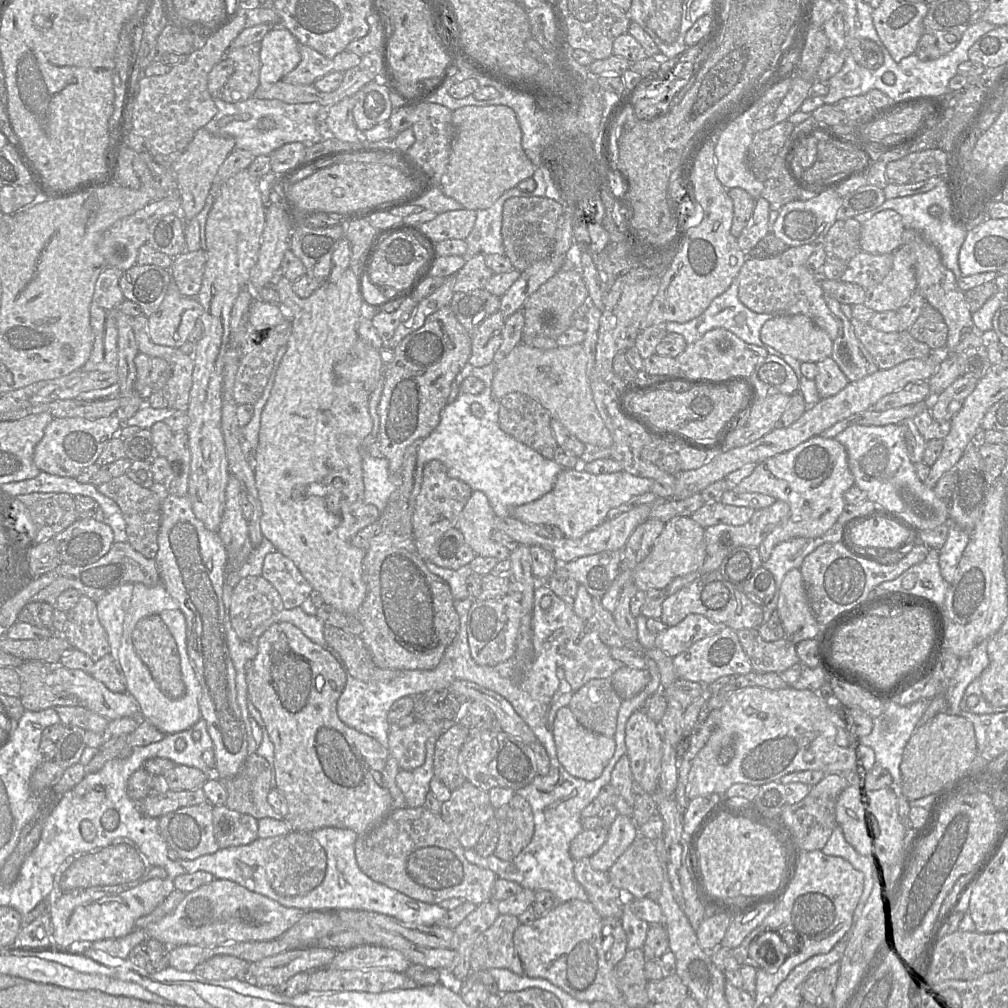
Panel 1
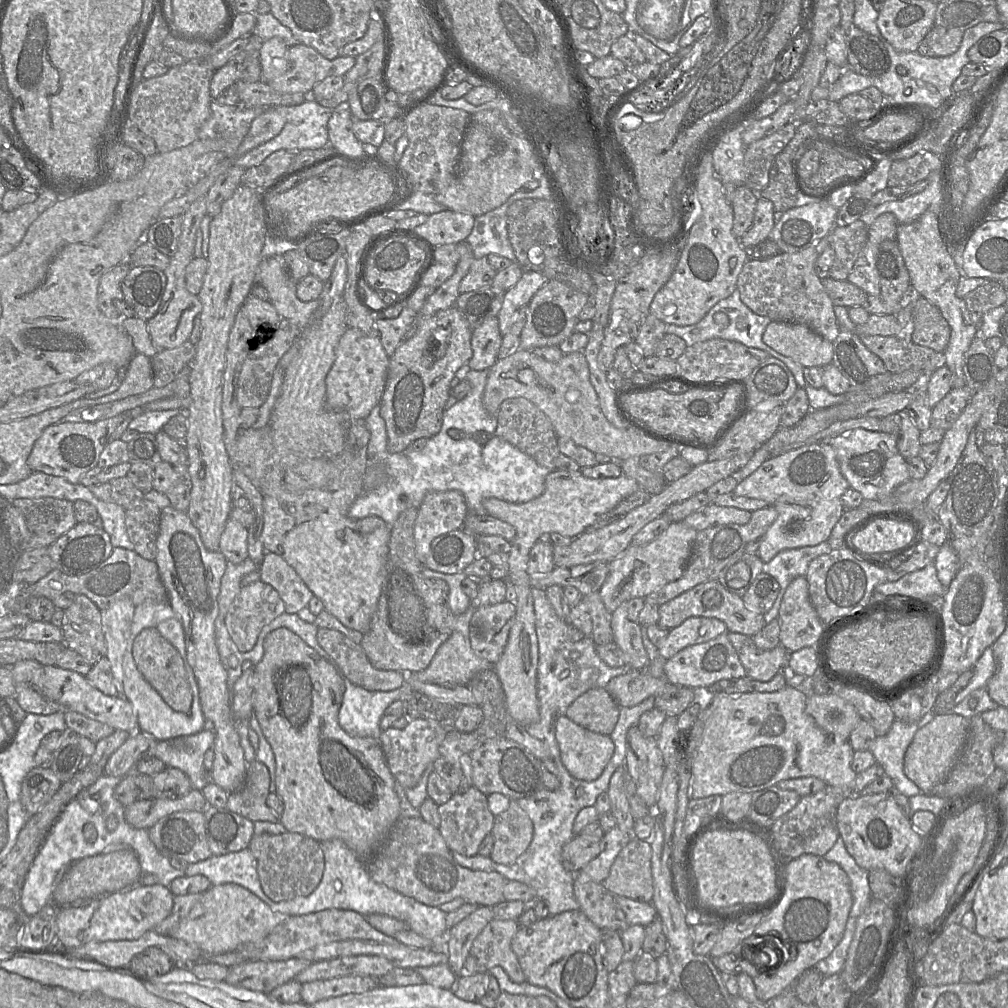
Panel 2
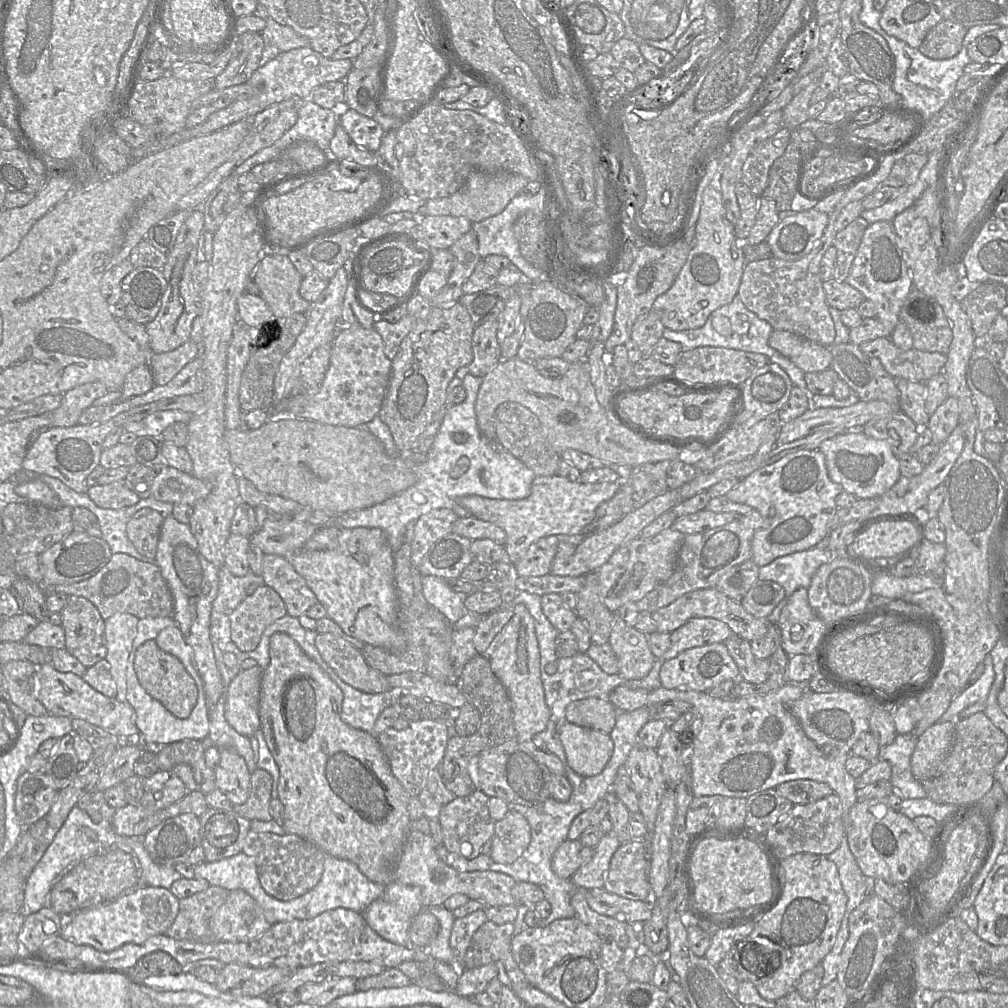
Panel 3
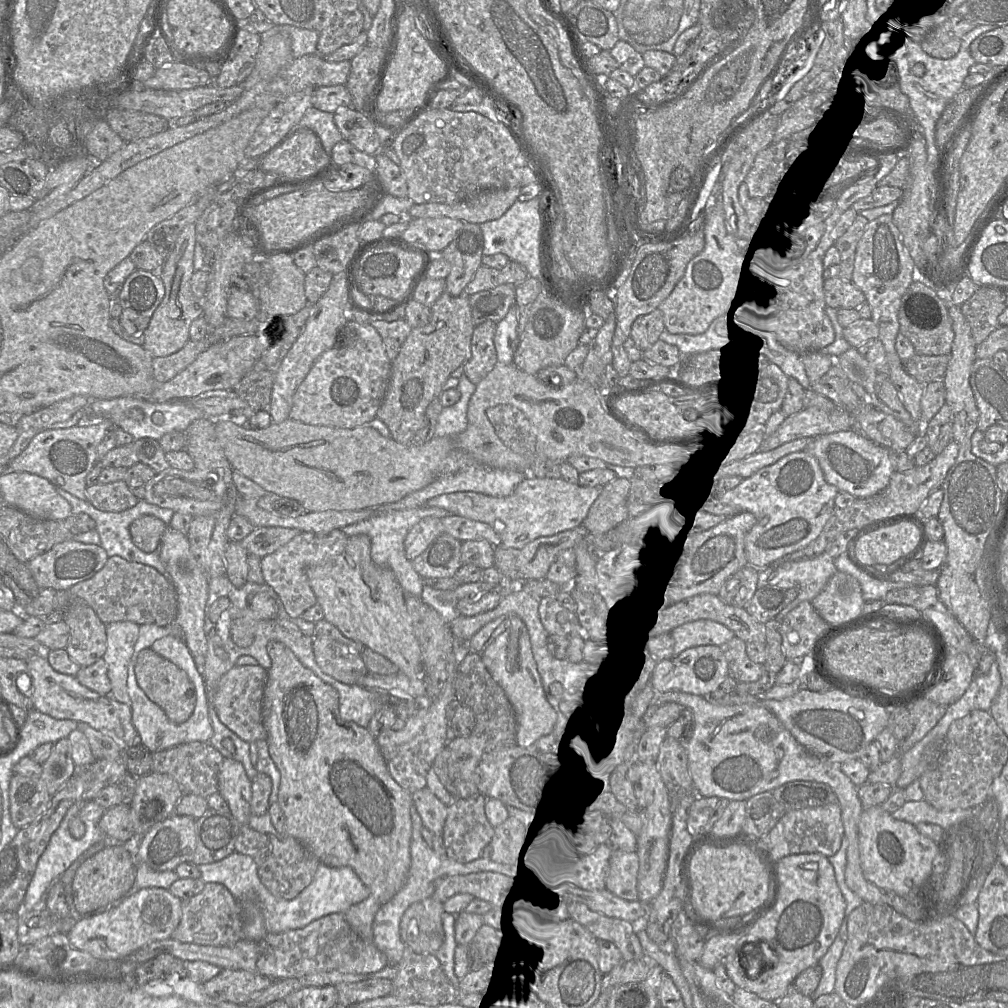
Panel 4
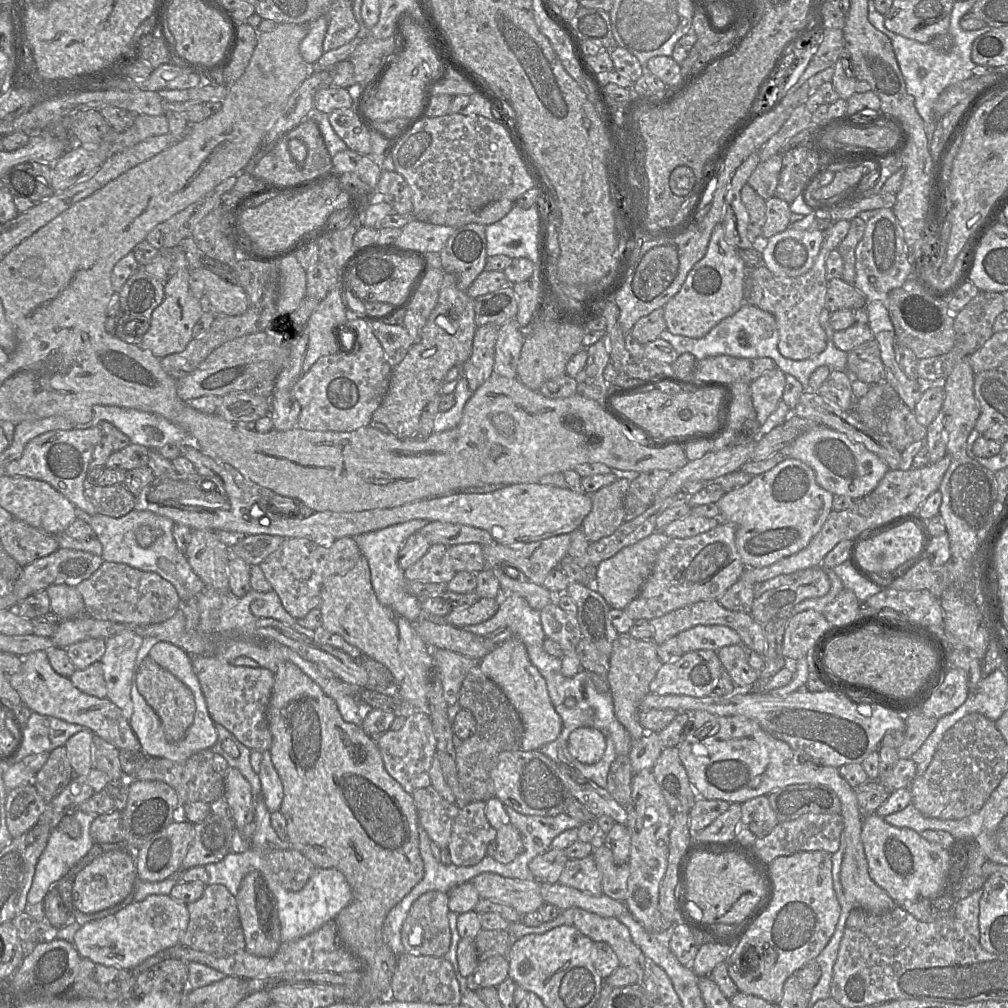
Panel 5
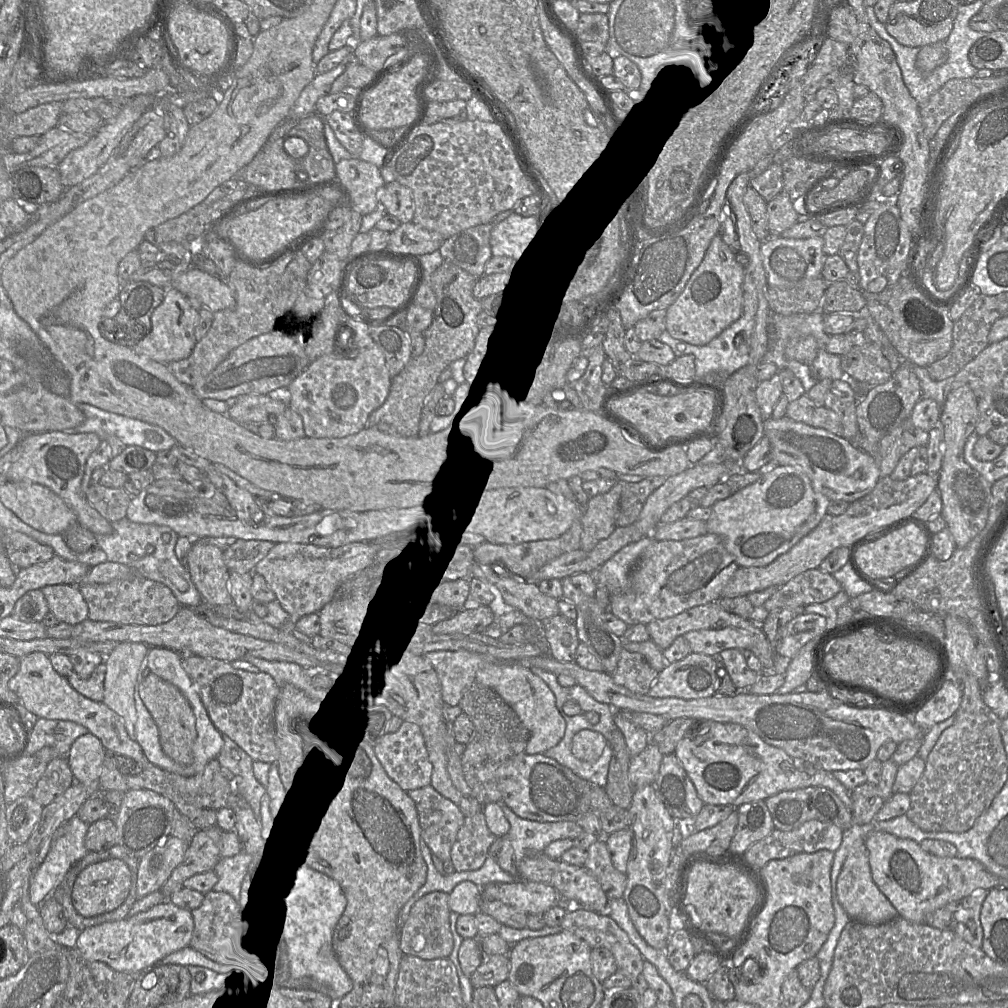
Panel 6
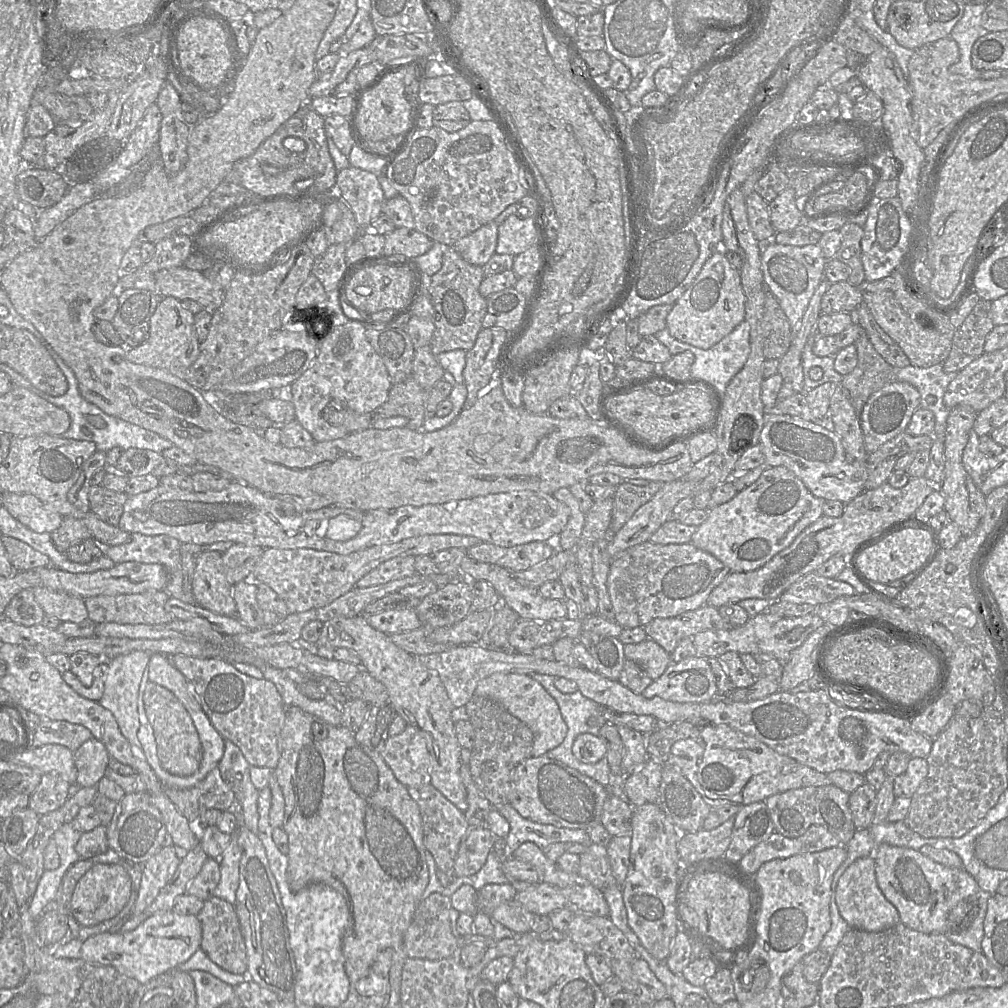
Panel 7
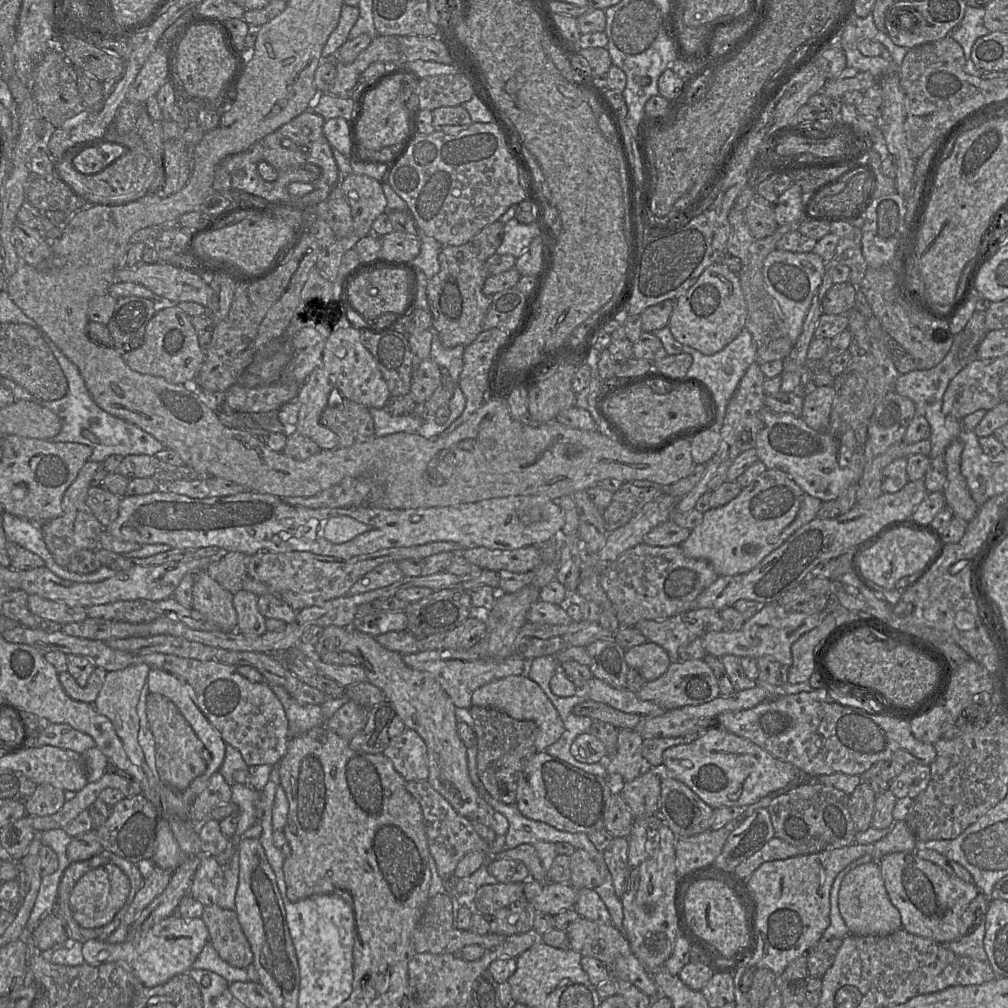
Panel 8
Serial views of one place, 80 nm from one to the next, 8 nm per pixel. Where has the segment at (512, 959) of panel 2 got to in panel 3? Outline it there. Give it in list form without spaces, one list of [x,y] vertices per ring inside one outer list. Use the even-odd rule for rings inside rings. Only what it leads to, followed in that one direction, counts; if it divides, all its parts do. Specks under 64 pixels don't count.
[[[487,920],[470,941],[463,959],[463,969],[471,970],[502,962],[512,983],[512,990],[520,991],[528,988],[530,985],[512,954],[513,936],[513,923],[497,925]]]

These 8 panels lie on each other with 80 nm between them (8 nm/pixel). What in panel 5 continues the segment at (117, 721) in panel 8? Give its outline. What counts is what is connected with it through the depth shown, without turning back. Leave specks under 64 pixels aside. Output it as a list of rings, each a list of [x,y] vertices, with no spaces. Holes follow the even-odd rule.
[[[123,631],[106,639],[101,659],[107,698],[119,707],[129,721],[133,714],[131,680],[143,638],[133,631]]]

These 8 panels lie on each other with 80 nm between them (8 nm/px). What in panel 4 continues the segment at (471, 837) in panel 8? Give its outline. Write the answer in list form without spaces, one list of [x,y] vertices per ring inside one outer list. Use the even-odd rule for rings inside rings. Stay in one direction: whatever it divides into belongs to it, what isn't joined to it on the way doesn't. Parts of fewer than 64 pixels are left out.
[[[427,787],[412,794],[413,804],[424,827],[434,835],[443,833],[448,806],[442,803]]]

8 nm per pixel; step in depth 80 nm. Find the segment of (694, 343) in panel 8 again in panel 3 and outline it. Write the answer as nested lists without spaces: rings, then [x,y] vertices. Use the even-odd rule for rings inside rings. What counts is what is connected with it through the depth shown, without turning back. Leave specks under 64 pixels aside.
[[[710,184],[702,194],[693,247],[674,283],[655,299],[652,310],[670,330],[700,328],[714,310],[729,304],[737,295],[744,266],[742,242],[736,238],[734,225],[726,217],[719,187]]]

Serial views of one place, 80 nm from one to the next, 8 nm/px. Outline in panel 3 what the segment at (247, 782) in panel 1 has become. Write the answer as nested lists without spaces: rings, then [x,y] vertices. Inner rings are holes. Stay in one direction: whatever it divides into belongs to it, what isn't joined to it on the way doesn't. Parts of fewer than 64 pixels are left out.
[[[256,768],[250,774],[251,789],[249,797],[243,804],[233,805],[233,811],[252,821],[270,821],[270,801],[273,778],[266,770]]]

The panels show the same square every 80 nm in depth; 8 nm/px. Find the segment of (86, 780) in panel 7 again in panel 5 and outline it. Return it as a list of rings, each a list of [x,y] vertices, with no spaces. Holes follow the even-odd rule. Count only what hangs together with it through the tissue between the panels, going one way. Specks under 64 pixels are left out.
[[[83,729],[66,741],[68,758],[76,776],[85,775],[93,768],[93,735],[90,730]]]

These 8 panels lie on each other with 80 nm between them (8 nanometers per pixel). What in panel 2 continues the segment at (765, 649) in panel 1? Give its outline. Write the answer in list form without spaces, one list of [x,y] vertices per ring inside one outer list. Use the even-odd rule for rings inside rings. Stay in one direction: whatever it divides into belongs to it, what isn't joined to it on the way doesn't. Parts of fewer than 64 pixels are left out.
[[[727,632],[745,669],[746,676],[757,681],[769,681],[779,671],[787,669],[790,652],[781,644],[770,650],[761,650],[753,638],[737,632]]]

